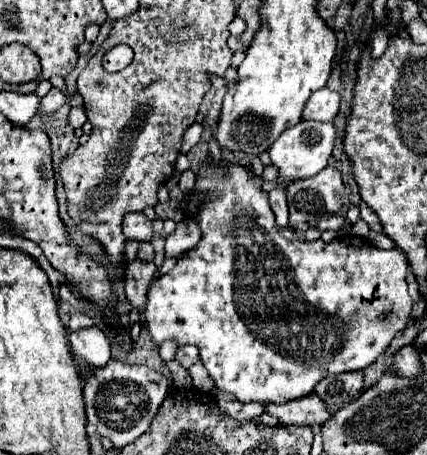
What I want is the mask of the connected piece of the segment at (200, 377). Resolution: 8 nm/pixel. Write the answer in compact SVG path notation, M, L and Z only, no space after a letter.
M201 362L193 364L193 368L189 368L189 374L193 376L193 386L195 386L197 390L201 390L201 392L211 392L211 390L215 390L215 382L213 382L213 378L207 374L207 370L205 370L205 366L203 366Z

